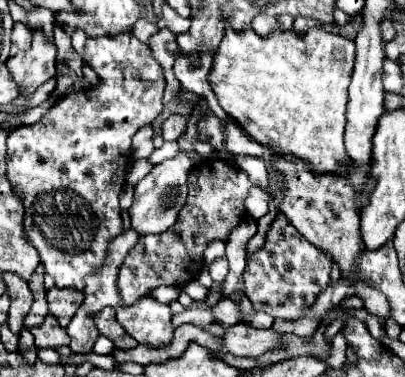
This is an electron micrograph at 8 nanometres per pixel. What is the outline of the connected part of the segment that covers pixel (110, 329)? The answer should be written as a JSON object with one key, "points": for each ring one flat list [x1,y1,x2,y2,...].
{"points":[[105,307,99,313,95,313,95,321,97,321,99,333,109,337,117,349,133,349,137,345,137,341,133,337,129,337,125,333,125,329,117,323,113,307]]}

